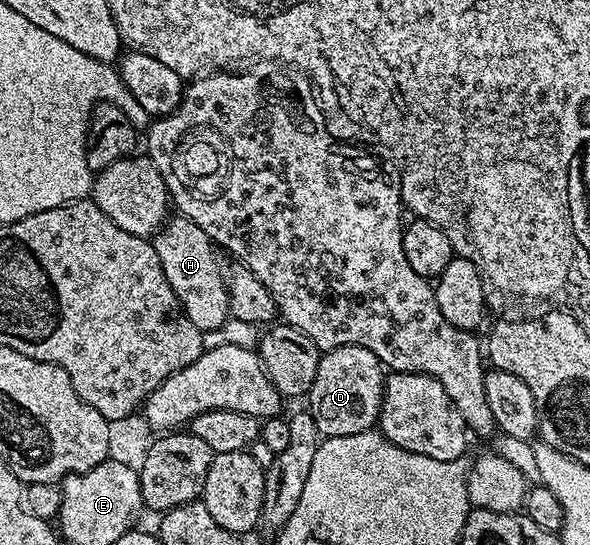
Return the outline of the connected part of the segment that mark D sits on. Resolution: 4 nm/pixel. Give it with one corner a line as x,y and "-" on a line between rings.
348,345
322,352
317,377
313,377
309,392
309,410
320,436
352,435
372,430
379,422
384,382
385,368
369,349

